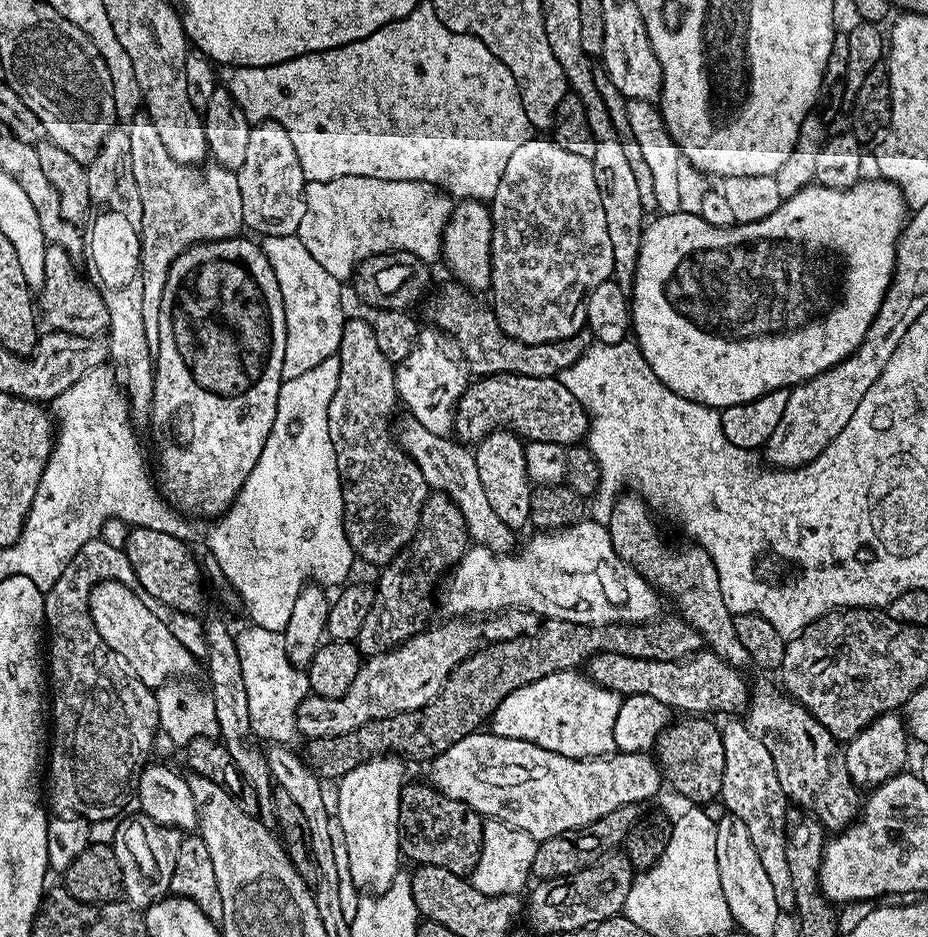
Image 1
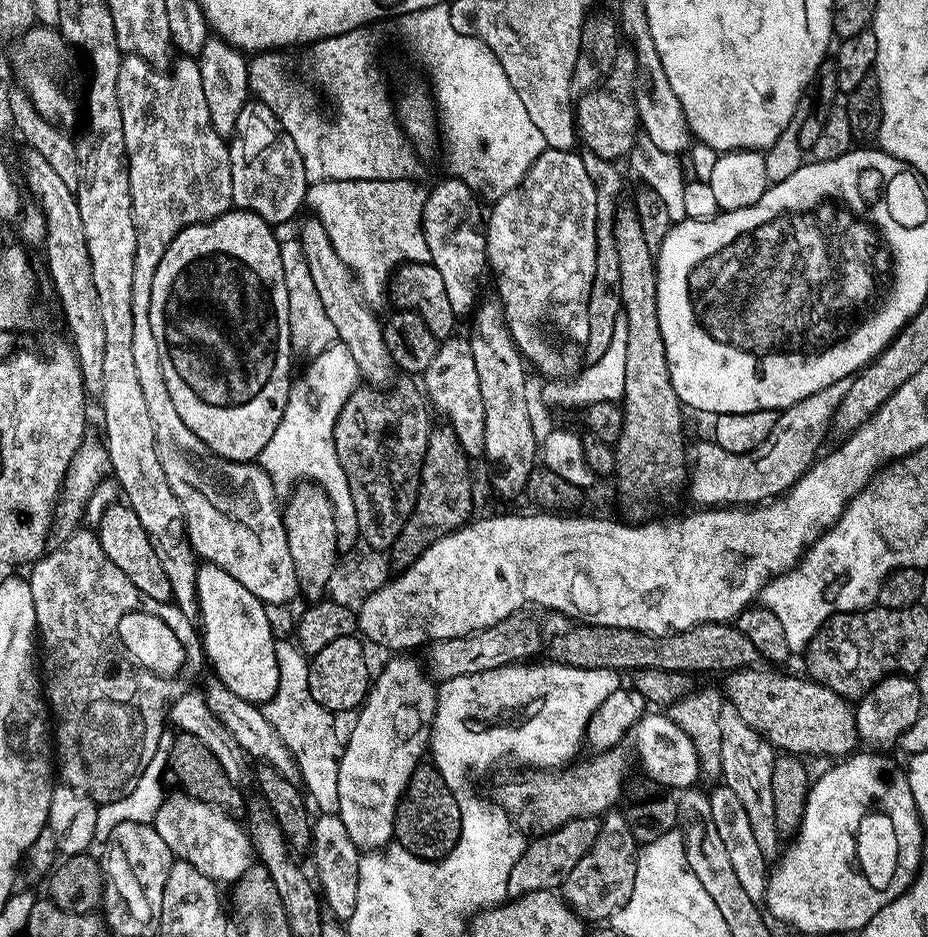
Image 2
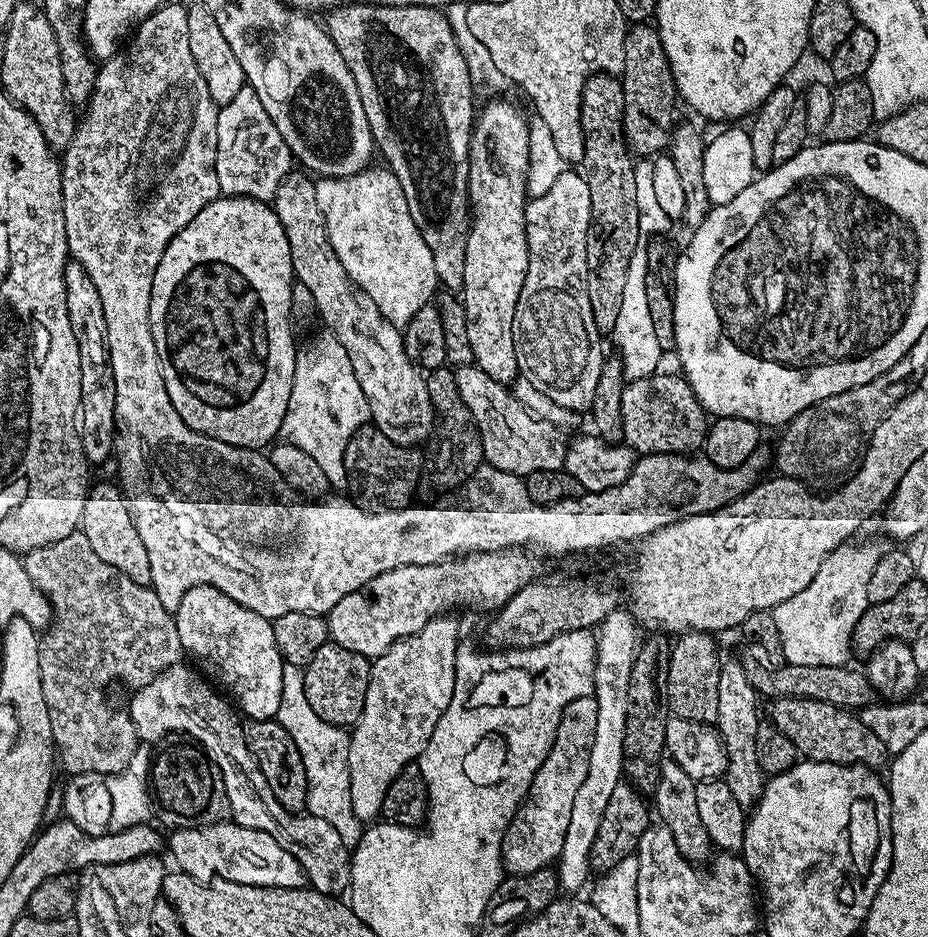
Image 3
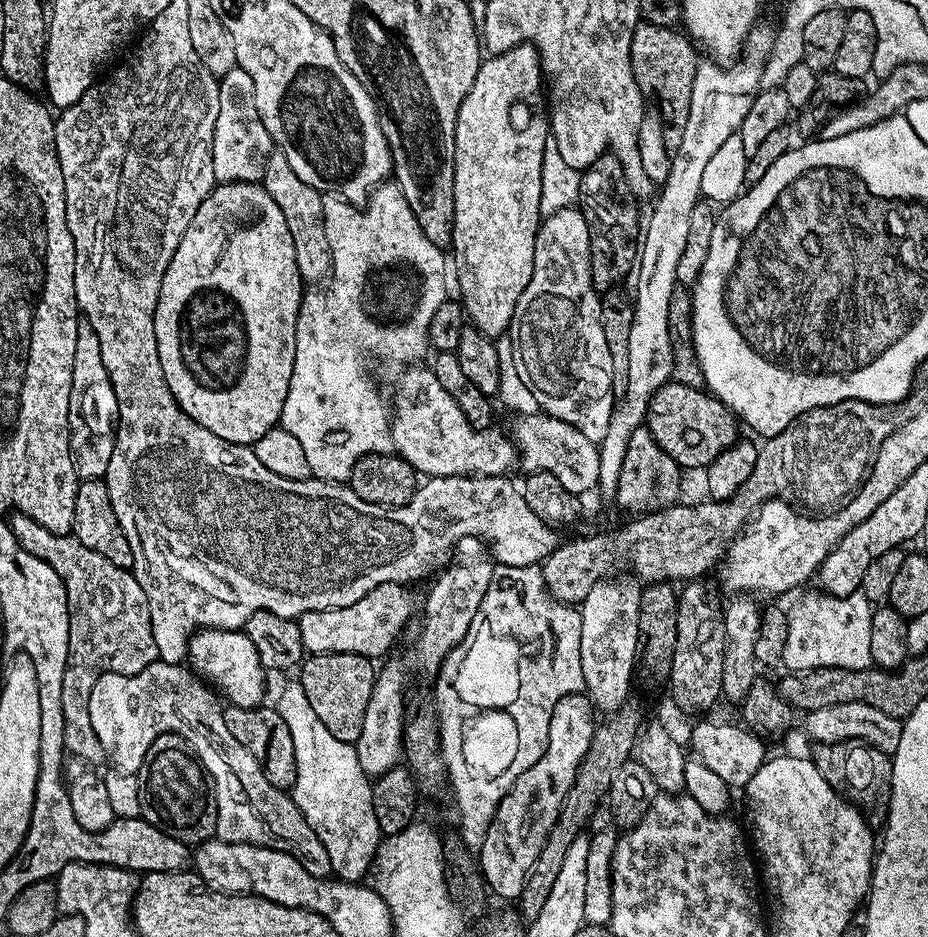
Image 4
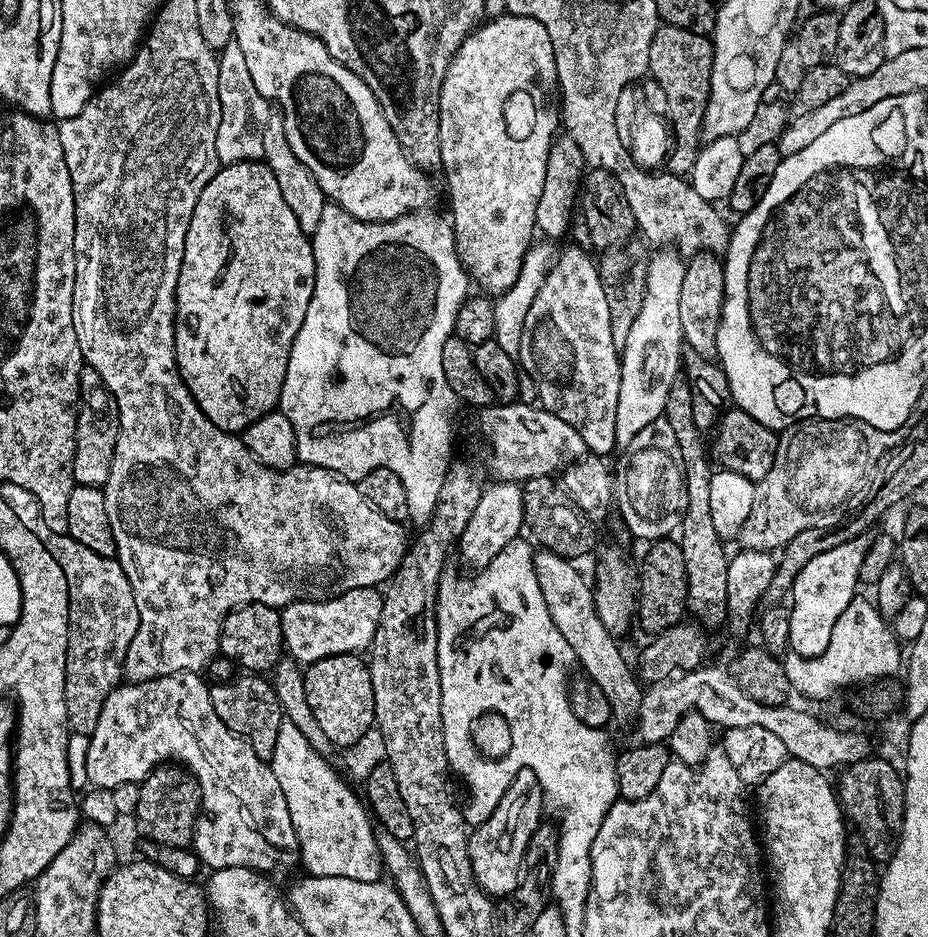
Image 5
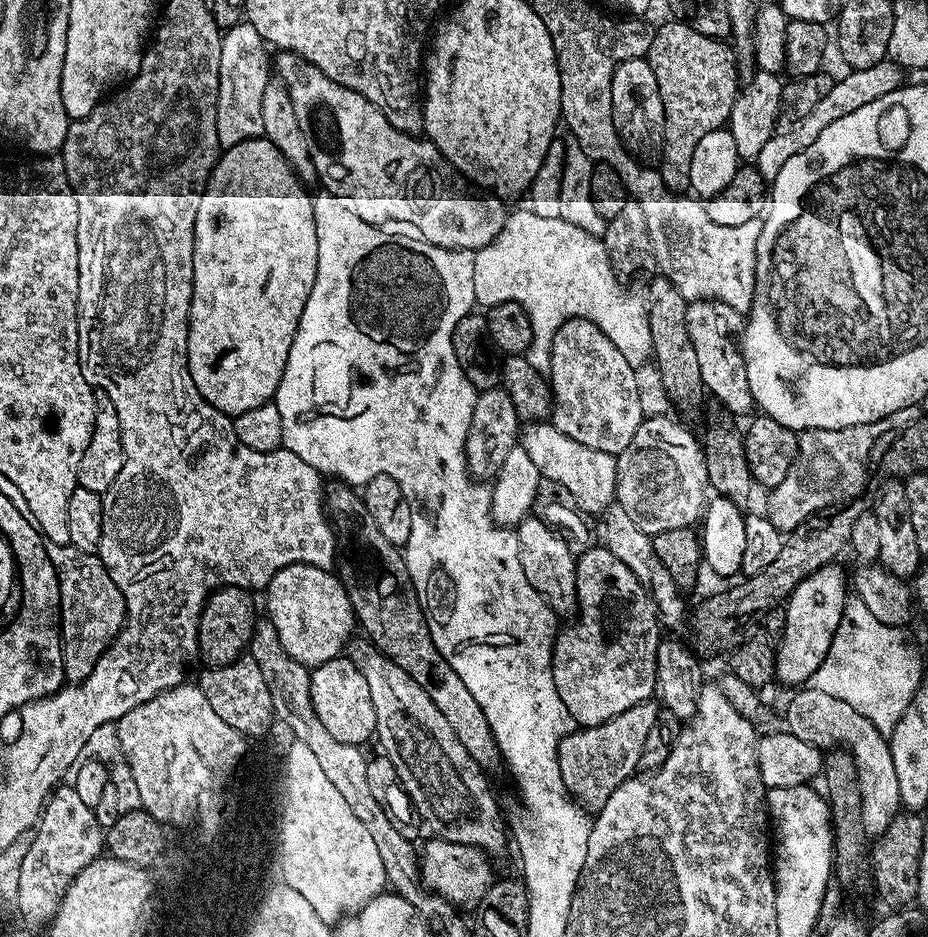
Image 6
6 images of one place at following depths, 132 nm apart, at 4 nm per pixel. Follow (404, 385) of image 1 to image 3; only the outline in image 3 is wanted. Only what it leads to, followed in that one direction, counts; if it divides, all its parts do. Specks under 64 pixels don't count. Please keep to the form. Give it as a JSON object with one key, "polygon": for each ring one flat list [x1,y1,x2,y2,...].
{"polygon":[[475,363,459,365,455,373,458,394,462,394,462,402,474,418,484,443,484,459,491,467,521,478,538,470,563,469,570,443,569,437,564,437,565,429,533,416,505,385,490,378]]}

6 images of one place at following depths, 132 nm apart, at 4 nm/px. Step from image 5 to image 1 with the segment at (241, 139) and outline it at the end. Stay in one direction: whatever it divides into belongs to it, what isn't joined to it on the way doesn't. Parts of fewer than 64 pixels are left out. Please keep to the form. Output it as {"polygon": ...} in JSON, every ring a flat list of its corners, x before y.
{"polygon":[[273,120,257,123,250,130,246,162,236,173,238,190,242,190,242,218,245,229,257,237,295,236,300,231,302,214,306,214,302,166,290,142,290,134]]}

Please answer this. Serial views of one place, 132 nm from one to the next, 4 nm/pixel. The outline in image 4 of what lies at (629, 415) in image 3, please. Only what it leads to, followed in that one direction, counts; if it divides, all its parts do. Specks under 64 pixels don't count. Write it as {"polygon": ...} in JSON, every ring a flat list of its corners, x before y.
{"polygon":[[669,380,652,397,646,427,660,449,674,458,681,469,707,469,714,458,739,439,739,421,721,400,705,389]]}

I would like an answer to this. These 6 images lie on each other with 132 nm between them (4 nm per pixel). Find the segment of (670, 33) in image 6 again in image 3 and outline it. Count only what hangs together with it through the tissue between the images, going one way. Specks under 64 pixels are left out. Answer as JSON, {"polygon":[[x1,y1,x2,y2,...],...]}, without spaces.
{"polygon":[[651,23,633,24,624,39,624,139,637,157,655,158,672,143,672,130,678,123,676,83,662,46,659,31]]}

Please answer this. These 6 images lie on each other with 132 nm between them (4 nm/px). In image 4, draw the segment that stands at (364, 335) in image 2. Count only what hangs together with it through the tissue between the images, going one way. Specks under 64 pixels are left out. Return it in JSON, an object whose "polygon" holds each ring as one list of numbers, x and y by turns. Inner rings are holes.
{"polygon":[[279,150,273,151,272,157,266,162,262,183,270,198,278,202,278,210,286,214,286,226,290,226,290,238,294,238,294,254,301,281,308,283,309,280,312,284,319,280,327,281,332,270,332,251,324,225,324,196,314,190,314,186,306,186,306,182,294,174,294,166,286,162],[412,366,400,380,391,417,392,448,411,468,425,477,502,476,518,464,513,437,499,432,496,426,476,428,462,414,458,402,442,390,442,382,431,367]]}

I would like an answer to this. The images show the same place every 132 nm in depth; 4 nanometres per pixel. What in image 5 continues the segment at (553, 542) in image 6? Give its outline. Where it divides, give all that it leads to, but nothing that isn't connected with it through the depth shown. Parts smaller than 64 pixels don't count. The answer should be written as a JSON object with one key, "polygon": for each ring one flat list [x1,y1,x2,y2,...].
{"polygon":[[540,550,533,555,534,574,538,578,538,586,542,586,542,598,546,598,546,608,550,610,550,618,554,618,554,626,562,633,562,638,570,642,572,652,576,655,576,664,584,667,583,675,593,680,606,694,606,702,610,702,612,715,618,721,631,721,639,712,644,693,641,681,630,664,624,661,620,653,617,637,606,630,595,608,593,585,576,569,577,565,547,550]]}

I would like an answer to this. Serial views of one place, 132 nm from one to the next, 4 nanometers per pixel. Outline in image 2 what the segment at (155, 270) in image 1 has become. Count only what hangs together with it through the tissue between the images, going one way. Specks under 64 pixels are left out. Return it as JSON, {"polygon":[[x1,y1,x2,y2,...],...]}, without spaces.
{"polygon":[[131,54,125,55,120,61,120,69,118,70,118,106,122,110,122,134,124,135,124,151,126,153,126,159,128,161,128,177,130,178,130,202,132,203,132,213,134,214,134,226,136,227,136,253,134,254,134,290,132,294,132,309,134,310,134,343,132,343,132,353,134,354,134,367,138,373,138,382,142,385,142,395,146,397,146,410,150,414,150,422,154,422,154,438,156,439,156,449,158,450,158,462,162,462,162,470,166,474,166,478,170,482,170,488,174,491,175,496,182,503,184,519,187,522,187,534,188,540,191,542,192,549,197,554,199,559,203,561,212,562,222,570,226,570,228,574,234,576,238,582,242,583,245,588,248,588,256,597,263,601,268,606,284,606,287,605,295,595,299,595,299,580,297,578,297,571,294,570,294,560,290,555,288,534,284,531,284,518,282,515,281,505,275,504,272,501,272,495,274,495,274,489,272,486,272,480,266,474,266,470,260,467,259,463,249,462,247,460,227,460,222,458,218,454,214,454,210,450,210,446,206,446,206,442,202,438,198,438,198,434,194,434,190,430,190,426,186,426,186,422,182,422,182,418,178,418,178,410,174,410,174,402,170,402,170,390,166,390,166,374,162,374,162,358,158,358,158,342,154,339,154,330,150,330,150,290,152,289,152,283,154,282,154,270,158,266,158,262,162,262,162,254,166,254,166,246,170,246,170,242,174,242,174,238,183,228,189,228,191,224,204,224,208,220,213,220,218,218,223,212,229,211,233,207,232,203,232,163,230,162,230,154,228,153,229,145,226,143,225,137,218,134,218,130,214,130,214,126,210,122,210,109,206,106,206,94,202,90,202,74,200,73,199,63,193,57,181,55,179,59,171,65,170,70,161,70,159,68,153,68,152,65,147,64,141,56,134,56]]}

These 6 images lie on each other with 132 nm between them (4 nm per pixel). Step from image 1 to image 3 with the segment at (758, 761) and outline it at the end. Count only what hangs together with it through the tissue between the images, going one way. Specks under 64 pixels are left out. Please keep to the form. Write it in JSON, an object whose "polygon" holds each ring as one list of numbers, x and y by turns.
{"polygon":[[725,659,720,665,718,674,718,718,715,729,720,733,726,746,728,770,726,779,734,798,745,808,751,809,764,792,766,774,762,766,758,766,758,726,762,722,758,697,754,686,750,686,750,678,746,678,746,670,739,659]]}

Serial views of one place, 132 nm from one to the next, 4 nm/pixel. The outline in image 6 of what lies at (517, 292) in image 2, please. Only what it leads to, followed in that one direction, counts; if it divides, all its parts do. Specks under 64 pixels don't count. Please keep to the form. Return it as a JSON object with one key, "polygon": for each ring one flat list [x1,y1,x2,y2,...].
{"polygon":[[568,320,556,331,556,337,552,339,552,357,548,363,550,369,550,387,552,389,552,414,550,423,562,430,566,438,574,438,574,442,580,442,590,450,602,450,619,454,630,446,630,438,638,434,638,426,646,419,644,404,640,401,640,384,636,381,637,369,626,358,622,358,622,352,594,326,589,320]]}

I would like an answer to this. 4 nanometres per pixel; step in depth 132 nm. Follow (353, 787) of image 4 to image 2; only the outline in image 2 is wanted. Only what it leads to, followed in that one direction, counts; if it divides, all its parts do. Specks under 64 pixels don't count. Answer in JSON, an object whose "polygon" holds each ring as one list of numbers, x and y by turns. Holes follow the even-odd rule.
{"polygon":[[287,639,276,640,278,688,277,692,263,705,266,718,274,730,295,753,296,765,300,771,299,783,313,805,317,804,324,814,339,813,338,806,338,766,342,740,336,737,336,724,333,713,325,710,310,694,310,663,295,643],[288,643,288,644,287,644],[300,748,300,752,299,752],[313,800,313,801,312,801]]}

